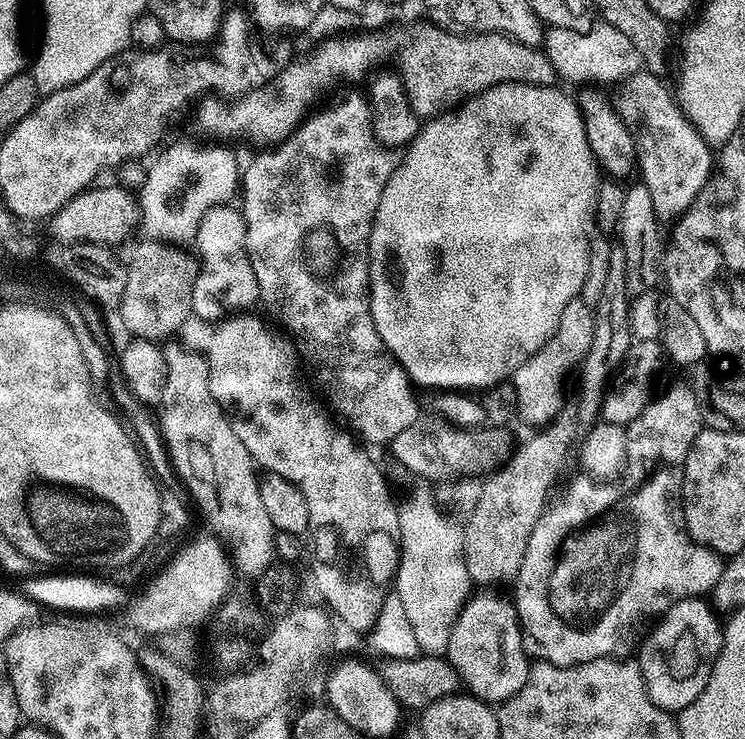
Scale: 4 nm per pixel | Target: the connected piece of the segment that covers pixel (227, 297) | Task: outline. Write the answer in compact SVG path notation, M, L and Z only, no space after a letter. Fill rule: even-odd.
M228 202L216 203L208 208L198 226L198 234L194 241L194 252L198 257L198 271L194 282L194 294L192 295L192 311L195 319L212 320L218 322L231 310L238 310L242 304L248 304L259 297L260 287L254 274L254 266L248 257L246 250L246 226L244 214L239 207L231 208Z

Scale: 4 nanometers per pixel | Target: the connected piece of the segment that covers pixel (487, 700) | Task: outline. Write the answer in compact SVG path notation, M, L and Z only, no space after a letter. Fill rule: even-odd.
M486 592L481 596L473 595L464 603L457 616L456 624L450 630L449 646L446 651L447 660L460 676L460 683L471 695L477 696L485 704L499 706L509 700L522 686L528 677L530 657L524 650L524 636L520 633L520 619L516 617L516 606L511 599L503 600Z

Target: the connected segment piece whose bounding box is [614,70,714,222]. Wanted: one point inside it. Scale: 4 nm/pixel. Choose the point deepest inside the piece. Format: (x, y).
(674, 162)

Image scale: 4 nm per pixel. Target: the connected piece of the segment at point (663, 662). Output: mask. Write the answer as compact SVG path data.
M705 599L680 600L670 611L659 617L651 631L643 637L638 648L638 653L640 652L638 663L644 679L644 689L647 690L654 706L679 714L686 706L690 706L690 702L694 702L694 698L698 698L698 694L702 692L710 678L712 664L716 661L716 655L719 654L724 641L721 621L718 622L716 619L717 613Z

